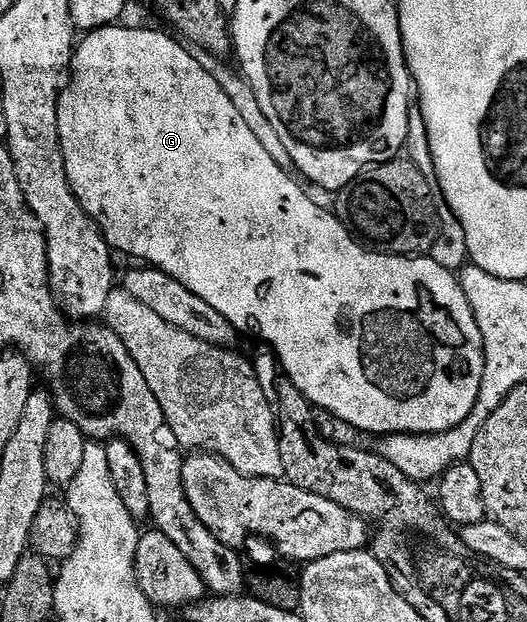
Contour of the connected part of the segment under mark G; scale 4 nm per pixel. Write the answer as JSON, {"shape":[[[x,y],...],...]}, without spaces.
{"shape":[[[122,25],[102,26],[99,30],[89,31],[83,37],[86,39],[77,43],[74,57],[70,60],[70,81],[58,97],[58,139],[68,184],[80,208],[84,208],[86,215],[94,221],[111,251],[118,253],[119,250],[130,258],[139,258],[142,261],[139,263],[172,276],[172,280],[184,284],[188,292],[200,296],[204,304],[216,308],[216,312],[220,312],[220,316],[224,316],[235,330],[243,335],[263,338],[271,346],[267,347],[277,358],[282,371],[310,401],[311,407],[326,409],[339,423],[347,422],[354,430],[377,436],[442,434],[459,426],[476,404],[486,363],[480,328],[468,304],[468,296],[464,296],[461,281],[429,256],[384,254],[363,245],[347,230],[337,214],[327,207],[326,211],[317,206],[298,187],[299,179],[289,178],[284,167],[268,156],[260,140],[256,140],[248,124],[244,124],[240,112],[236,112],[236,104],[228,100],[220,84],[200,68],[197,57],[193,53],[190,55],[191,51],[177,37],[169,38],[158,30],[129,30]]]}

